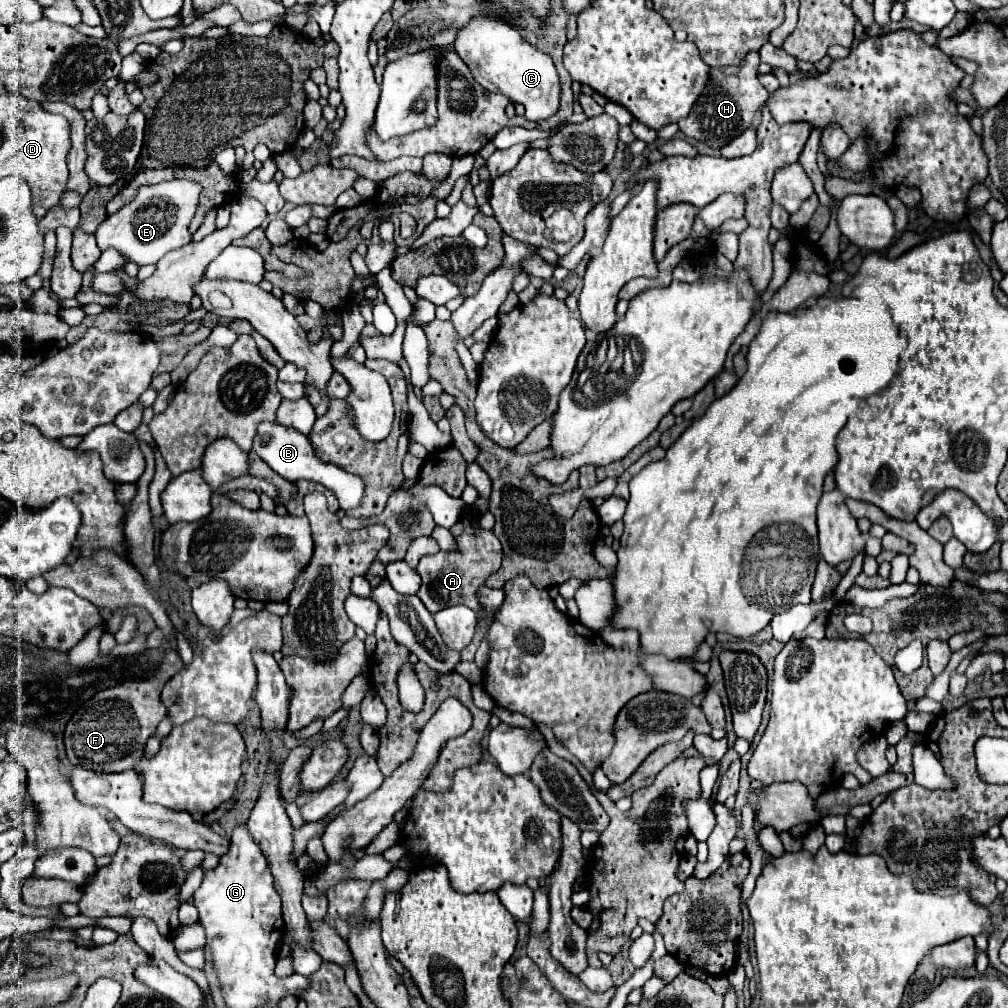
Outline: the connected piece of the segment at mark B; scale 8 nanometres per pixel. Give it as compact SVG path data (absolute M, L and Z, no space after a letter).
M260 423L260 429L258 429L258 435L256 435L252 451L260 459L264 459L278 475L282 475L284 479L288 479L292 483L296 483L300 479L306 479L306 481L314 481L314 483L324 485L326 489L330 489L336 495L336 499L340 501L340 509L344 509L344 511L356 509L356 507L362 505L364 481L358 475L352 475L352 473L336 467L334 463L324 463L316 455L314 447L310 445L310 439L306 435L298 433L292 427L282 427L280 423L276 423L276 425Z

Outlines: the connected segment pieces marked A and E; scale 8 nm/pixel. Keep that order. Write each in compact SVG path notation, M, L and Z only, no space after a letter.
M466 511L466 515L454 527L450 527L450 533L456 541L454 551L440 551L434 557L426 555L420 559L416 571L422 577L422 587L416 595L430 613L438 613L440 609L450 605L468 605L478 613L482 609L478 601L478 589L486 583L486 577L490 573L500 569L502 545L492 531L480 527L480 517L476 511Z
M172 179L150 187L140 187L136 199L124 205L112 217L106 217L104 225L100 225L100 229L94 233L98 247L102 251L112 247L126 261L138 265L158 263L166 253L192 241L192 235L188 235L188 225L198 205L198 193L200 185L188 179Z

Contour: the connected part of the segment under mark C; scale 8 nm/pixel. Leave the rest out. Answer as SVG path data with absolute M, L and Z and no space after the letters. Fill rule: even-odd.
M486 15L472 17L468 25L458 31L454 51L470 67L474 79L484 87L484 91L504 94L512 103L524 105L527 120L538 122L556 113L560 79L552 59L524 41L520 33L506 21ZM490 51L492 55L488 55Z

